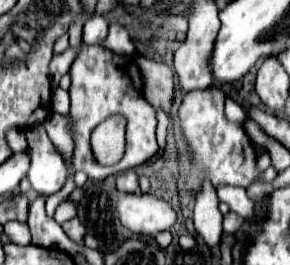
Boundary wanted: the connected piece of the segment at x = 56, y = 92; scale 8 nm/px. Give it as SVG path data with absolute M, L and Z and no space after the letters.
M54 87L51 99L51 110L55 113L69 113L71 101L69 101L69 91Z

